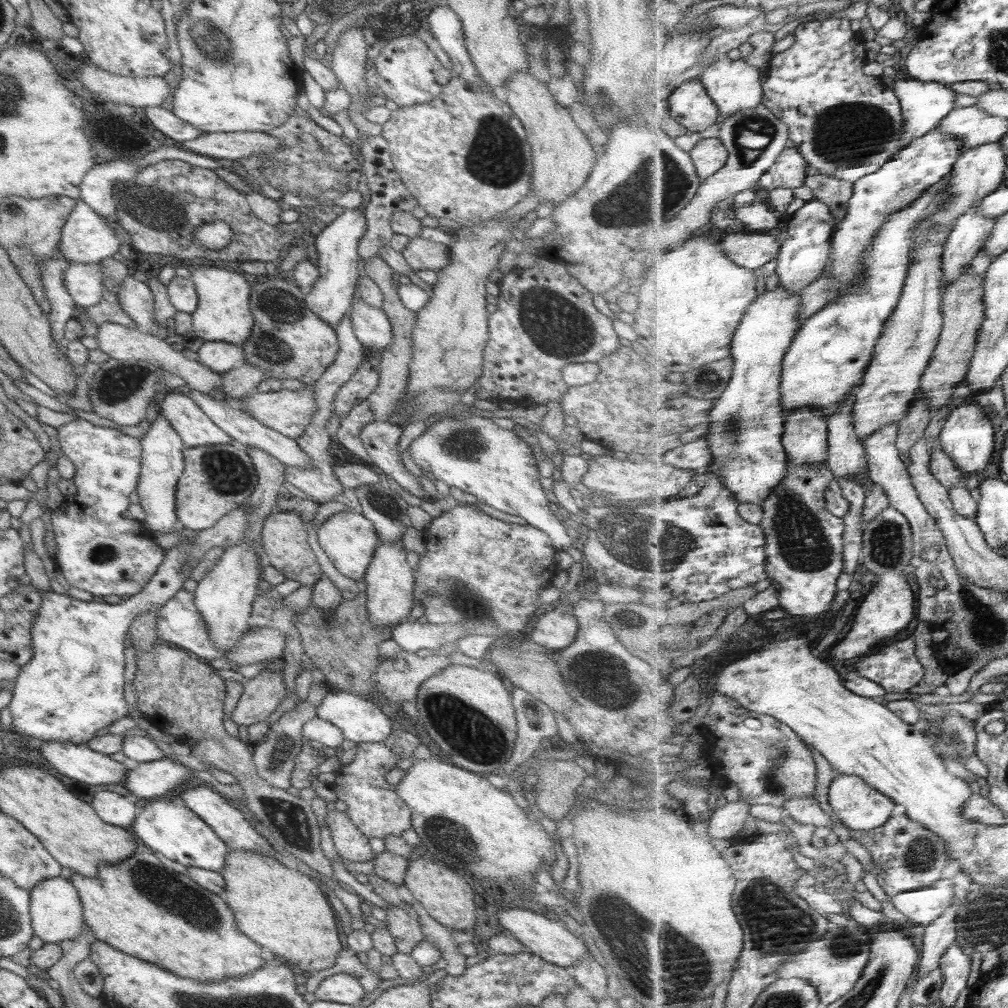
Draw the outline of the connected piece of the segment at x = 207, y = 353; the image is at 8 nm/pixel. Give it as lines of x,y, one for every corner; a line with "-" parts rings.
203,341
196,353
197,362
219,376
243,361
242,348
225,341

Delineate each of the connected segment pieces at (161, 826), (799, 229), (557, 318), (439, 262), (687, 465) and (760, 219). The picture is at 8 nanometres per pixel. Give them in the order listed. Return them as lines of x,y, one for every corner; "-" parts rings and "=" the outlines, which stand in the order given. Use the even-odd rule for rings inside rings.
151,802
132,820
133,836
141,849
157,852
186,868
200,868
221,872
227,852
231,851
201,818
195,816
187,807
175,806
173,802
=
813,198
804,203
792,215
787,226
788,237
782,242
780,254
776,258
775,272
779,276
780,286
799,295
809,283
815,282
825,271
832,254
832,238
838,221
833,217
831,207
819,199
=
538,257
536,260
536,263
533,266
530,266
529,268
526,269
517,269
514,268
510,274
504,273
503,277
501,280
498,280
497,282
498,289
499,289
499,295
497,296
497,303
496,303
496,311
494,313
488,313
487,315
487,340
485,343
485,346
483,347
483,352
482,352
482,371
481,375
478,377
478,380
476,381
477,384
479,384
479,388
474,392
475,398
478,399
483,399
483,400
491,400
491,399
500,399
500,398
511,398
511,401
516,401
516,400
529,400
529,402
533,402
534,405
545,405
546,402
560,402
562,400
562,397
564,396
564,392
566,391
566,385
561,381
561,376
560,372
561,369
566,365
566,364
573,364
573,363
582,363
582,362
592,362
596,363
597,361
600,361
604,356
607,356
608,354
611,354
617,347
621,345
621,343
628,339
626,336
626,333
621,325
617,325
613,319
606,317
605,315
599,313
597,309
593,306
593,303
591,302
591,297
592,294
588,291
585,290
578,282
577,279
574,279
565,269
564,265
562,264
557,264
554,262
551,262
543,257
=
411,238
400,252
405,262
414,270
436,272
446,267
450,254
447,245
435,244
423,238
=
701,437
692,443
670,450
664,458
670,465
694,472
706,472
714,459
707,437
=
757,202
745,206
735,207
736,219
743,225
747,224
753,230
761,232
776,232
779,224
778,214
768,203

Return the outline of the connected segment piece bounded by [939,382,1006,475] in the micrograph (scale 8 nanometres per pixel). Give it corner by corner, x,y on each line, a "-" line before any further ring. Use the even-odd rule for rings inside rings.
997,382
992,389
987,391
987,396
991,398
991,403
984,401
986,398
983,394
982,398
973,398
975,403
961,403
957,405
950,415
945,419
944,426
939,433
939,439
941,448
949,454
955,461
955,464
965,472
965,475
970,472
980,472
983,470
989,462
991,462
991,456
995,452
995,428
993,428
993,420
989,418
989,414
985,414
981,410
981,405
995,404
995,402
1003,402
999,406
1006,406
1006,394
1002,389
1000,382

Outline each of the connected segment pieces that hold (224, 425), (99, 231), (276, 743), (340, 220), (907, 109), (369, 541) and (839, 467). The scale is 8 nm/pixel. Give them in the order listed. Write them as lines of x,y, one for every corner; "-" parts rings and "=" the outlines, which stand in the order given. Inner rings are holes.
184,390
185,394
218,426
223,432
229,435
232,443
239,444
241,448
256,448
272,456
284,467
303,468
310,464
310,458
300,450
293,439
287,438
251,418
245,411
239,408
231,408
228,403
221,399
213,399
209,395
201,394
193,390
=
78,198
74,201
73,208
61,227
59,241
55,250
71,263
99,263
100,260
109,257
117,257
119,250
119,240
115,238
116,234
107,224
101,215
91,210
82,200
=
305,701
294,704
294,710
283,714
279,720
269,726
265,734
265,741
261,745
254,745
252,763
257,776
270,784
273,788
285,791
289,788
290,776
294,767
294,760
304,741
302,738
302,724
315,717
315,708
=
344,209
323,230
314,231
310,237
310,246
314,246
317,253
318,278
311,290
304,294
304,303
315,316
333,328
341,317
349,312
356,292
356,282
362,275
356,248
363,233
365,233
365,217
362,211
=
902,79
894,82
894,92
900,99
903,114
903,139
901,150
907,148
913,140
925,138
929,132
940,127
940,123
955,109
957,92
951,85
939,84
939,82
924,82
916,79
=
337,512
322,522
322,525
316,529
316,536
318,545
337,572
355,582
363,579
367,564
371,561
374,549
378,545
378,538
370,520
361,513
=
851,391
836,412
828,418
827,466
839,477
857,477
869,490
875,482
868,473
866,446
860,443
854,425
854,392

